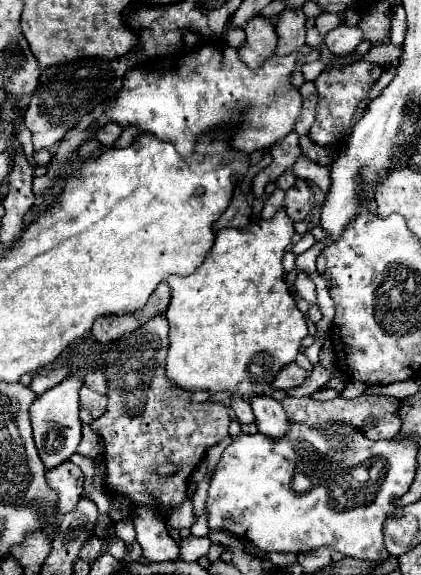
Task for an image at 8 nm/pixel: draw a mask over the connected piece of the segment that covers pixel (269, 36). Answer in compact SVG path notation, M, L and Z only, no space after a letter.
M254 17L246 27L246 41L238 49L240 59L250 69L260 69L268 57L274 55L276 49L276 31L270 19Z

